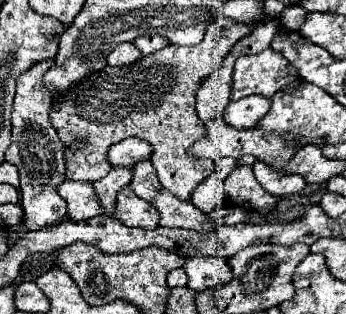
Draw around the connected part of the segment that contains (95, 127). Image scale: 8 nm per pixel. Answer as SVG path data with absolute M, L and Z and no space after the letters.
M218 18L218 26L208 26L206 28L206 36L200 44L196 44L194 48L184 48L178 50L178 62L154 62L156 68L139 69L138 60L128 66L104 66L104 70L90 74L88 78L82 78L76 86L68 88L66 92L58 94L58 98L54 100L52 108L50 108L50 122L54 124L56 132L60 134L60 140L66 146L66 179L80 180L80 182L96 182L100 178L104 178L112 166L108 164L108 148L128 136L136 136L136 138L144 138L152 144L154 154L152 154L152 164L158 172L160 184L170 190L174 196L178 196L180 200L188 200L192 190L210 176L214 162L208 160L200 160L200 158L190 158L188 156L188 146L192 142L198 142L200 138L204 138L204 122L198 118L196 114L196 86L200 82L204 82L204 78L210 78L216 68L222 66L224 56L234 48L234 44L244 38L244 34L252 32L252 24L240 24L232 18Z

